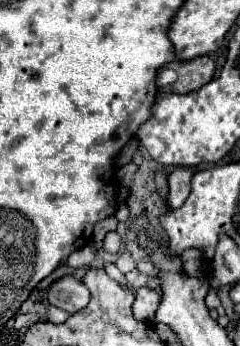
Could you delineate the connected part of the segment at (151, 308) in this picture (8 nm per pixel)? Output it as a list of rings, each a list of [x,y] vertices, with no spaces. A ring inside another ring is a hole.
[[[137,288],[135,290],[135,304],[133,304],[133,314],[135,318],[143,320],[143,322],[153,322],[155,310],[159,308],[161,296],[151,290],[151,288]]]

